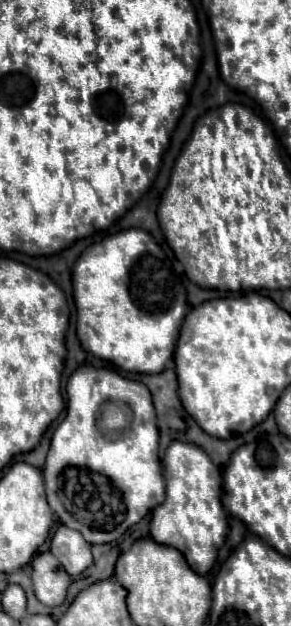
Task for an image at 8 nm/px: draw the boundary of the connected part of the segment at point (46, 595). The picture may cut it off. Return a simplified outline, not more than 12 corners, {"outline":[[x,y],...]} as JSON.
{"outline":[[50,551],[32,561],[36,599],[60,605],[70,575]]}

